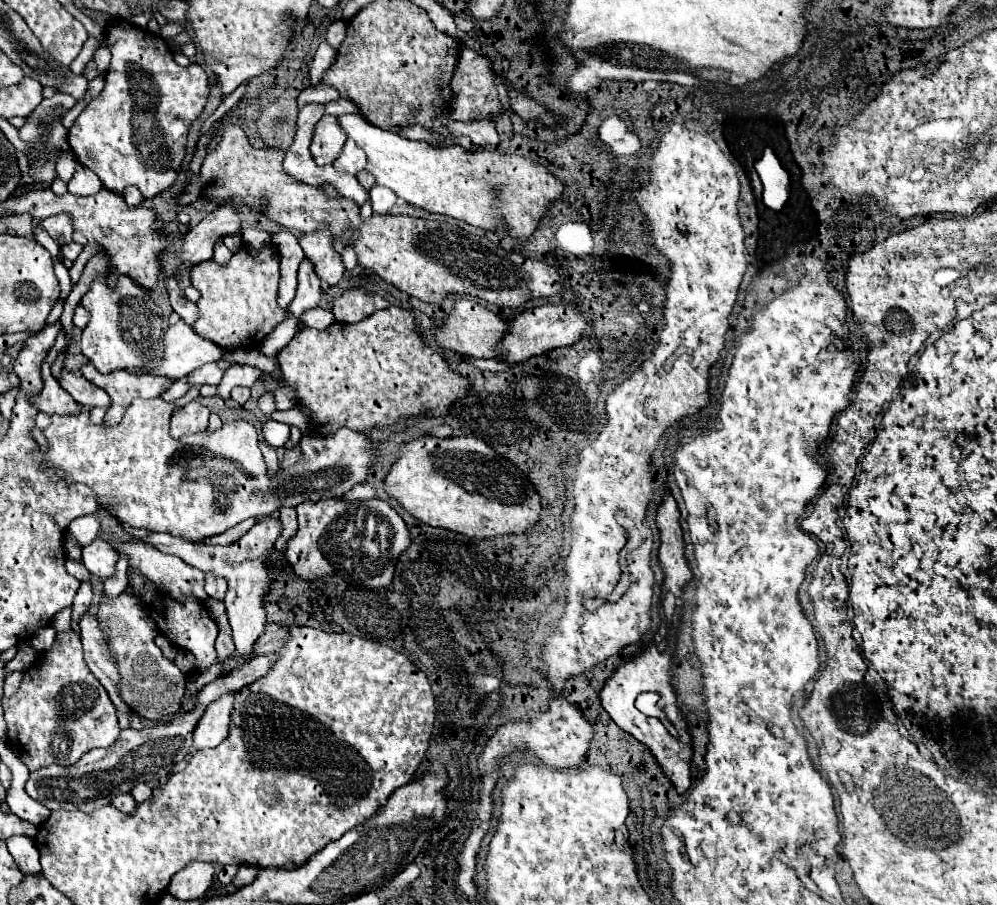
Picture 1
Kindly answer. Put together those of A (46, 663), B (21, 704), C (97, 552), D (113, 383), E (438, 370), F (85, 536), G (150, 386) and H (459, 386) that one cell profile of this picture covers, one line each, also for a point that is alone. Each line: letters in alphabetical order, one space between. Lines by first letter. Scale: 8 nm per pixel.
A B
C
D G
E H
F

